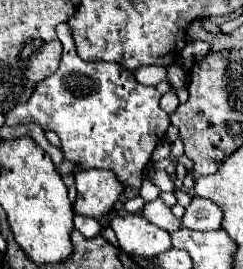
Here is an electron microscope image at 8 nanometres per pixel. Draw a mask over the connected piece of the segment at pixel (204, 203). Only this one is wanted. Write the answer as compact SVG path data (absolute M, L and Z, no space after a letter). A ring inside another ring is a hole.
M193 196L191 204L185 208L181 224L185 228L197 228L197 230L221 228L221 210L211 200Z

